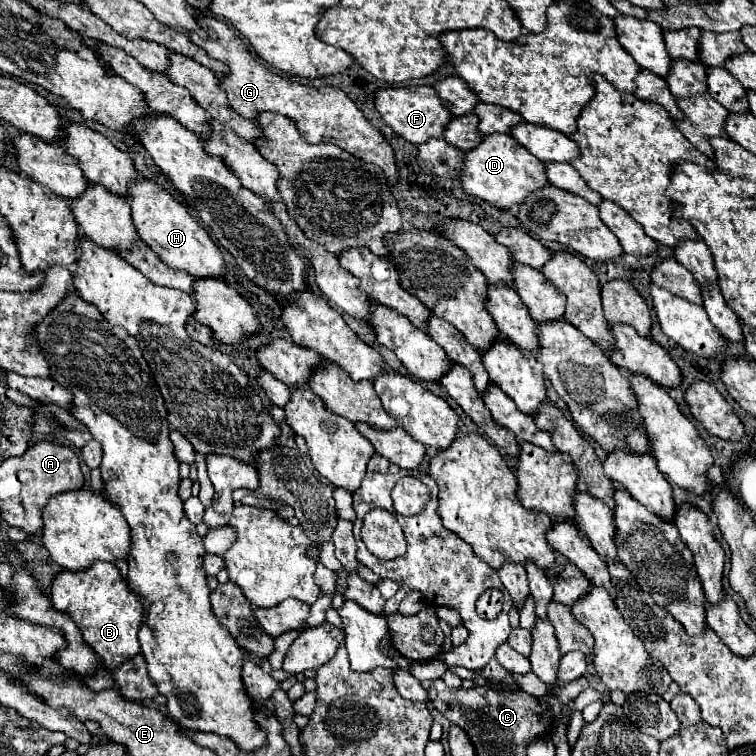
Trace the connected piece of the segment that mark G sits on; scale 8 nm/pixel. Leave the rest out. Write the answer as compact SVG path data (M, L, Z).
M207 18L207 34L209 38L203 40L197 34L191 34L189 38L201 46L211 58L225 62L231 68L231 74L221 80L221 88L227 92L227 100L235 112L239 112L243 118L255 120L261 112L275 112L291 118L297 124L299 134L309 142L309 144L321 144L321 142L333 142L339 144L343 150L349 154L377 164L385 174L389 186L395 186L399 180L397 174L397 164L395 164L395 154L393 148L387 144L383 134L369 124L369 120L363 116L361 110L353 104L351 98L339 88L325 86L325 88L313 88L309 84L299 84L299 82L289 82L287 78L273 74L271 68L265 64L259 64L245 42L235 34L233 28L229 28L225 22Z

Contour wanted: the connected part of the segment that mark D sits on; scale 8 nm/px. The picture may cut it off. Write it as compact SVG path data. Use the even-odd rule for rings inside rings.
M493 132L489 136L483 136L479 146L465 152L465 156L463 156L461 186L469 194L473 194L493 206L499 206L499 208L517 206L517 204L521 204L521 200L525 200L527 194L539 190L545 184L547 184L547 178L543 174L543 162L537 160L535 156L531 156L531 152L527 152L527 148L523 148L509 134Z

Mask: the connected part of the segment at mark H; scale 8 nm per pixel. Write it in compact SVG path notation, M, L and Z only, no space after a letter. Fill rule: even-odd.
M141 180L139 184L131 186L131 216L135 220L135 228L139 228L139 236L147 244L151 244L151 250L159 254L159 258L169 264L175 270L185 270L195 278L223 278L227 268L221 250L215 246L215 242L209 238L207 230L201 228L201 224L187 212L187 208L177 202L167 190L157 186L151 180Z

